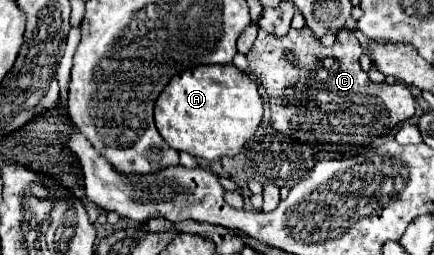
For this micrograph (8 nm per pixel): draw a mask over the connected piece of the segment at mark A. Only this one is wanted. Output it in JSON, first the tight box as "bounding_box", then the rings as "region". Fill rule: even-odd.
{"bounding_box":[154,65,262,161],"region":[[[200,65],[180,73],[166,85],[156,101],[154,119],[162,139],[166,139],[166,143],[176,151],[186,151],[194,157],[202,157],[208,161],[222,159],[224,155],[234,157],[242,151],[242,147],[256,133],[262,121],[262,97],[254,79],[238,71],[234,65]]]}

